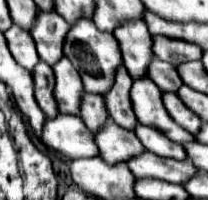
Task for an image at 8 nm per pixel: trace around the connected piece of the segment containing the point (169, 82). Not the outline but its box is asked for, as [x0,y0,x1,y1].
[148,59,182,93]

